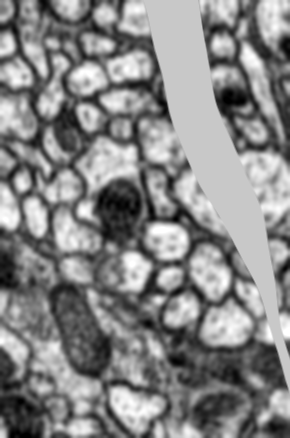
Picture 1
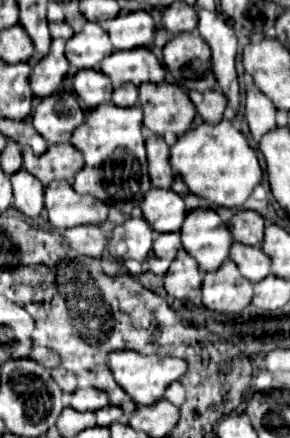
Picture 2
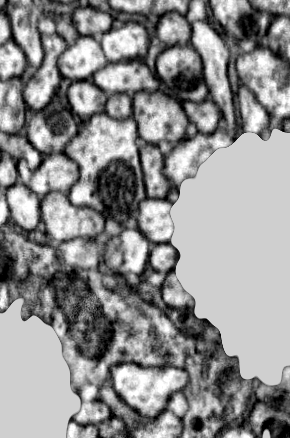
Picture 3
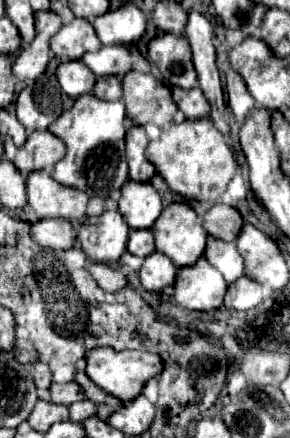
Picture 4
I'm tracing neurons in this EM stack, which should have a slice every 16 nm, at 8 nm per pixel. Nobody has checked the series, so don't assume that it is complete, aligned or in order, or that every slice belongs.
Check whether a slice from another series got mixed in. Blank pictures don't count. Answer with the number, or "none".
none

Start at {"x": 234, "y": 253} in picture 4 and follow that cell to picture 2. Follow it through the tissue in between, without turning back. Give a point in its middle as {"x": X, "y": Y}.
{"x": 255, "y": 265}

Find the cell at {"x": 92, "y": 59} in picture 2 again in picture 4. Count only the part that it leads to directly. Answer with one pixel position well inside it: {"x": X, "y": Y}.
{"x": 73, "y": 41}

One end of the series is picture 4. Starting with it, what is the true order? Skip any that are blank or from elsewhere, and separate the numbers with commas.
4, 1, 3, 2

